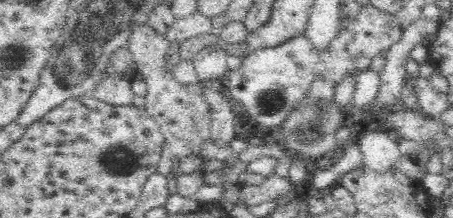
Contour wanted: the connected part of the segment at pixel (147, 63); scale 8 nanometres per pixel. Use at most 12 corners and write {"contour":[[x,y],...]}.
{"contour":[[147,21],[127,47],[147,83],[144,108],[172,158],[210,138],[203,83],[165,70],[169,46]]}

